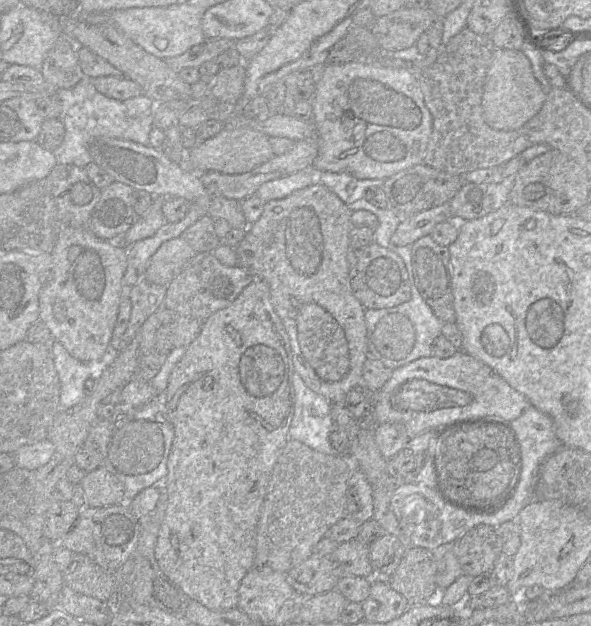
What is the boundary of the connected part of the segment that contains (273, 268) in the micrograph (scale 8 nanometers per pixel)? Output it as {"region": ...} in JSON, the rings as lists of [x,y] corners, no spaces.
{"region":[[[315,183],[299,189],[282,199],[272,199],[264,203],[259,219],[249,224],[242,241],[234,248],[239,265],[246,268],[257,279],[265,281],[270,289],[270,299],[275,312],[281,319],[288,334],[292,352],[292,364],[304,383],[315,393],[322,395],[330,404],[341,401],[357,384],[362,383],[363,366],[367,359],[367,330],[364,318],[365,308],[354,296],[349,282],[349,265],[347,255],[350,248],[349,233],[353,225],[352,212],[335,193],[324,185]]]}

